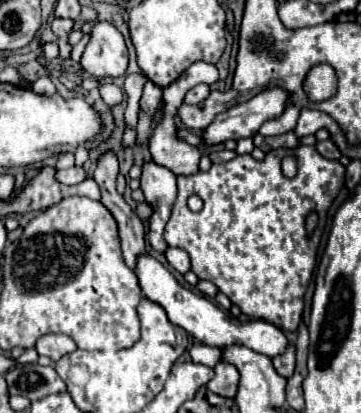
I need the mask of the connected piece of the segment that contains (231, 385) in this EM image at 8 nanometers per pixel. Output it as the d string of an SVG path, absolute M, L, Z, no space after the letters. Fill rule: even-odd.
M218 363L214 367L214 377L212 381L208 383L208 389L216 395L222 395L222 397L234 397L236 395L236 389L238 389L238 379L240 375L236 373L236 367L234 365L228 365L228 363Z

